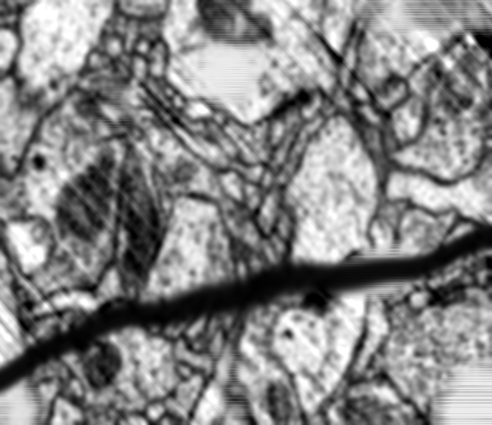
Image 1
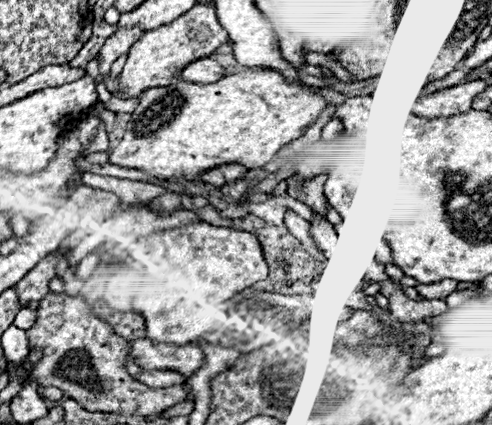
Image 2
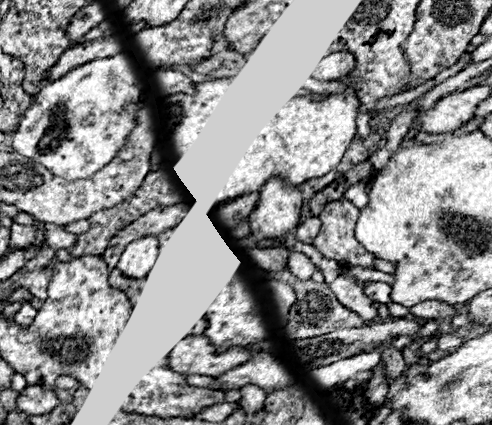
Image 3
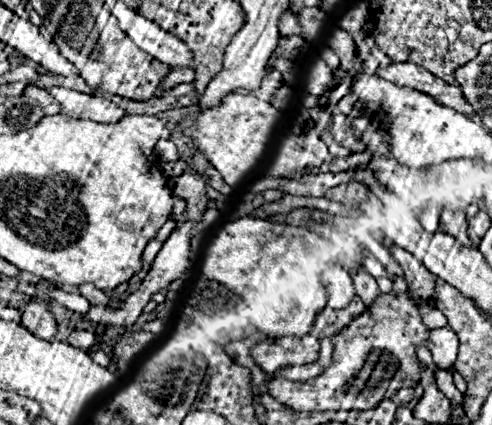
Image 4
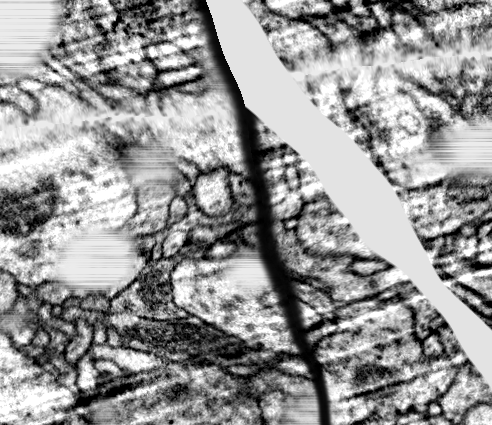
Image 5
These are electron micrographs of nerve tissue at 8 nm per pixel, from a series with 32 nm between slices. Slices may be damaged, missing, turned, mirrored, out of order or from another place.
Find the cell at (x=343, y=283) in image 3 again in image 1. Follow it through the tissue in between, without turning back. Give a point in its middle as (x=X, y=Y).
(x=214, y=155)

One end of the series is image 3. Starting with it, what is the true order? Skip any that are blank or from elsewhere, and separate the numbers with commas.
3, 5, 1, 2, 4

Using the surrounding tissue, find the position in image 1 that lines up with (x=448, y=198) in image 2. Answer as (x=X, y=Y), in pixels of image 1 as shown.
(x=244, y=36)

